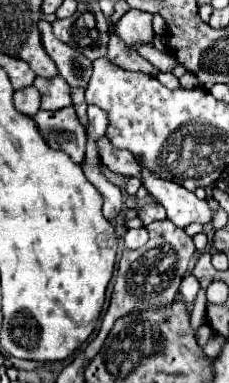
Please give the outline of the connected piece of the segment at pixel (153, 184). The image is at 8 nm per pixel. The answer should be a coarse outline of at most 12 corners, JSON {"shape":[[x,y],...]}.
{"shape":[[149,175],[145,189],[177,227],[211,223],[205,199],[177,183]]}

